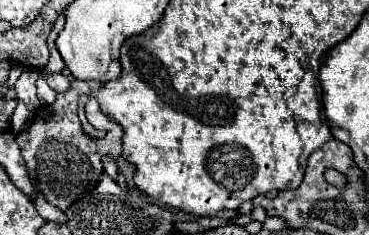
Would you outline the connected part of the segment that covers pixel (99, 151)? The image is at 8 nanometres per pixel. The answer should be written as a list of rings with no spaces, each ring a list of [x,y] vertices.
[[[74,80],[70,90],[56,96],[54,104],[40,108],[32,118],[32,126],[16,138],[34,186],[44,194],[44,198],[52,206],[60,208],[62,212],[98,184],[104,172],[102,158],[110,156],[116,162],[116,158],[122,152],[122,130],[110,130],[110,136],[102,140],[90,140],[88,136],[82,134],[76,102],[80,94],[98,90],[100,86],[102,82],[98,80],[88,80],[88,82]]]

